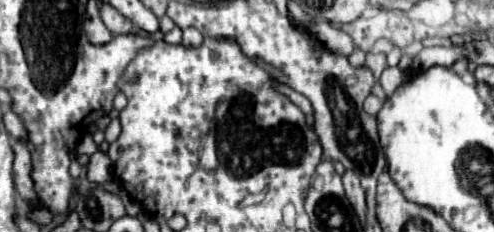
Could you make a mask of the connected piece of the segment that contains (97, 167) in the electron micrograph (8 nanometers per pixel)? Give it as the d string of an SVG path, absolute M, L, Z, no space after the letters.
M101 151L93 153L91 161L87 165L87 179L91 183L103 185L103 183L111 181L111 177L113 175L111 175L111 161L109 161L109 157L105 153L101 153Z

